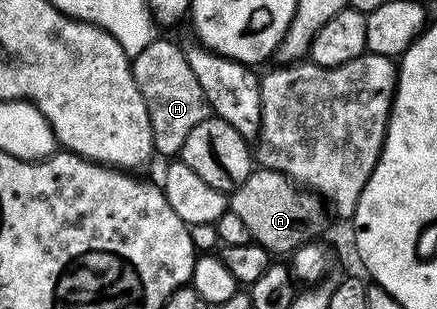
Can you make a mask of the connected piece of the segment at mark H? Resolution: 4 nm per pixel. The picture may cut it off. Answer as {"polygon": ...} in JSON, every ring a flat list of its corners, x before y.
{"polygon":[[155,39,147,43,147,47,143,47,143,51,139,51,137,57,132,58,131,64,133,78,139,87,139,95,143,95,143,103,147,103,154,154,158,158,160,156,167,157,166,159,176,158,181,152,183,143,187,143,187,135,191,135,191,131,195,131,195,127,199,127,199,123,203,123,211,113,203,95,203,87,199,87,199,79,195,79,195,71,191,71,191,63,187,63,185,49,177,46,173,41]]}

